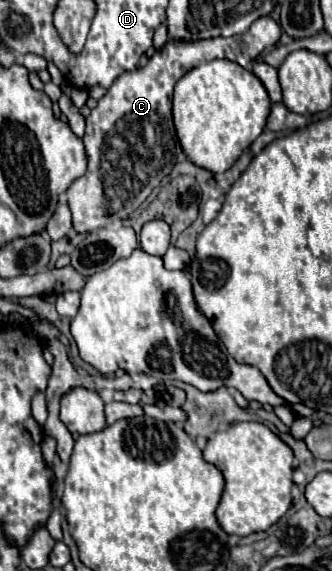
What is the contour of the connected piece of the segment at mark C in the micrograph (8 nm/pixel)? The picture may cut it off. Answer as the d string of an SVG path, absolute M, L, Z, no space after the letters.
M259 17L259 19L251 25L249 31L243 33L243 35L235 35L228 38L213 37L213 39L203 39L203 41L171 41L171 39L169 39L161 49L157 49L157 51L153 53L153 57L149 59L149 63L147 63L145 67L139 67L139 69L135 69L135 71L131 71L131 73L123 73L123 77L117 77L115 83L107 89L107 95L103 95L103 97L97 101L97 107L95 107L95 109L91 111L91 115L85 119L87 129L85 129L83 143L85 143L85 155L87 155L87 171L85 171L85 175L81 175L79 179L75 179L75 181L69 185L69 189L65 191L67 201L69 201L69 209L71 209L71 213L73 213L73 229L75 229L77 233L91 233L91 231L95 231L97 227L103 227L105 221L115 221L115 219L123 219L123 217L131 215L131 213L151 195L151 191L163 181L163 177L171 173L171 169L173 169L173 165L175 165L175 145L177 145L177 133L175 133L173 117L171 117L171 97L173 97L173 87L175 87L175 83L177 83L187 71L191 71L193 67L197 67L197 65L201 65L201 63L205 63L205 61L211 61L211 59L215 59L215 57L217 57L217 59L227 57L229 61L235 61L235 63L239 63L241 67L247 67L247 65L249 65L251 61L255 61L267 47L273 47L273 45L279 41L279 37L281 37L279 25L277 25L271 17Z

